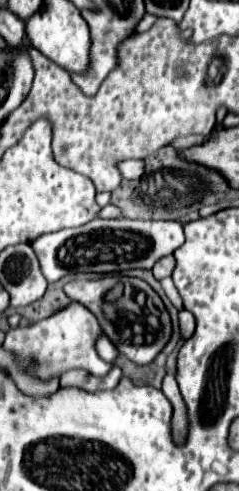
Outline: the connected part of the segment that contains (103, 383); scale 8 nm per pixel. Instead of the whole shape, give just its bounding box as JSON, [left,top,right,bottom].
[61,365,123,393]

